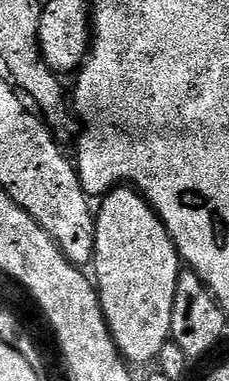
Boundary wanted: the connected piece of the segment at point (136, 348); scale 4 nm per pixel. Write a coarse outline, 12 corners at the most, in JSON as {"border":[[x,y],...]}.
{"border":[[139,190],[95,211],[94,282],[129,363],[172,336],[182,259]]}

